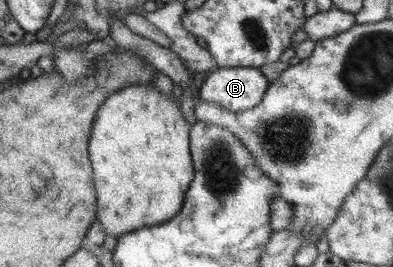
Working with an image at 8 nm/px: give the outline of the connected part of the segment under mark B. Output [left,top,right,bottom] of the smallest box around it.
[198,67,270,112]

